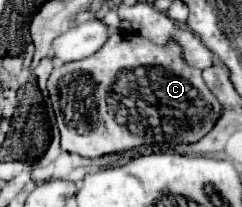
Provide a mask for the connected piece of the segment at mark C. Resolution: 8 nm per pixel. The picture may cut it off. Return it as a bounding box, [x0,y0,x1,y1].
[47,30,221,158]

